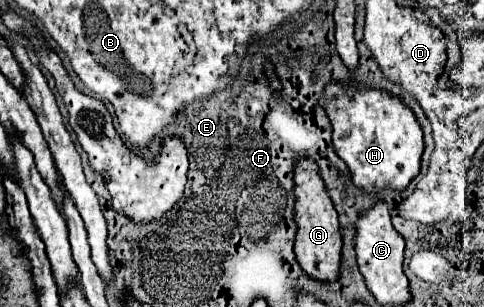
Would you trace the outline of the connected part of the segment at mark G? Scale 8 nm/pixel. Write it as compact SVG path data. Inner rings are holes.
M297 159L295 173L293 173L293 193L295 193L295 223L297 223L297 235L295 235L295 255L299 265L307 271L307 275L321 279L325 283L331 283L337 279L339 261L341 261L341 235L339 235L339 221L337 211L331 203L331 197L325 189L325 183L319 175L319 165L309 159Z

